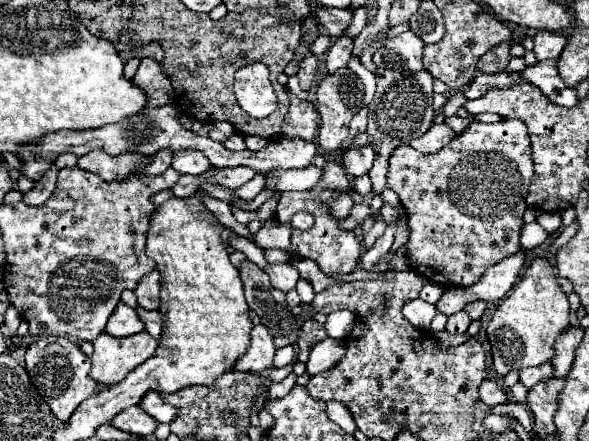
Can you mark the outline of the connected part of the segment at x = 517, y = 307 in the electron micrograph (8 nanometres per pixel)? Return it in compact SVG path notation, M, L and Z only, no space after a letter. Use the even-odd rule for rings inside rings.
M536 259L524 273L522 281L512 289L498 309L494 311L486 333L492 345L494 369L498 377L506 377L512 371L526 367L540 367L550 363L556 349L556 337L570 329L570 305L560 287L556 287L556 271L548 259Z

